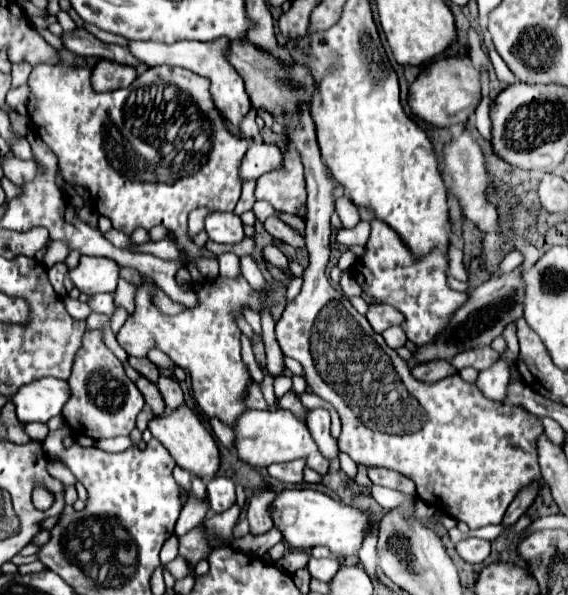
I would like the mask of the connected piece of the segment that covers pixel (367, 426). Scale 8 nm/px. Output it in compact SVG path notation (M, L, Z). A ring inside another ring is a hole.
M303 112L303 128L299 128L299 132L291 132L291 140L295 140L295 148L299 148L299 156L305 166L309 210L305 242L311 262L303 274L301 294L285 308L275 326L275 336L283 354L301 362L307 374L307 384L313 392L337 408L343 424L339 448L349 454L355 464L365 468L387 468L411 478L421 500L439 508L443 514L465 522L469 528L499 524L517 492L541 478L535 444L537 436L543 432L539 418L529 416L521 408L511 408L511 404L487 400L475 384L465 382L459 374L447 376L435 384L427 384L411 376L409 364L385 344L383 336L371 328L367 318L361 316L343 292L331 286L325 276L331 242L331 212L335 212L333 190L337 182L321 160L315 124L309 112ZM373 392L383 392L383 398L375 398L375 404Z

